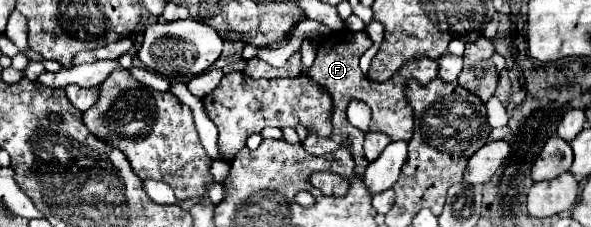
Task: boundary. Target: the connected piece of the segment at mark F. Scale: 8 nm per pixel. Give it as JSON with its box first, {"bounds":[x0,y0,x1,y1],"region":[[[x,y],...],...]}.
{"bounds":[303,32,413,178],"region":[[[339,32],[339,34],[345,34],[343,38],[337,38],[337,40],[331,40],[331,42],[325,42],[319,50],[317,50],[317,58],[315,58],[315,64],[311,66],[309,70],[309,78],[313,82],[317,82],[329,96],[331,96],[331,124],[333,124],[333,132],[323,138],[319,134],[309,134],[307,140],[303,140],[303,148],[309,152],[309,154],[327,154],[331,152],[333,148],[339,148],[339,144],[343,140],[349,140],[351,142],[351,150],[353,150],[353,160],[355,160],[355,176],[361,178],[363,176],[363,170],[365,166],[368,166],[369,162],[365,158],[363,151],[363,141],[365,134],[351,126],[347,122],[347,106],[351,100],[361,100],[365,102],[373,116],[371,116],[371,124],[369,124],[369,130],[371,132],[385,132],[387,136],[391,136],[393,140],[409,140],[411,134],[413,134],[413,114],[411,114],[411,106],[407,106],[407,100],[405,100],[405,78],[393,78],[389,82],[383,82],[383,84],[377,84],[377,82],[371,82],[369,78],[365,78],[365,74],[361,72],[359,68],[359,58],[365,54],[365,50],[371,48],[371,38],[365,34],[365,32]]]}

